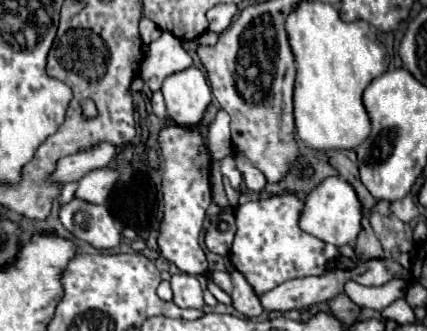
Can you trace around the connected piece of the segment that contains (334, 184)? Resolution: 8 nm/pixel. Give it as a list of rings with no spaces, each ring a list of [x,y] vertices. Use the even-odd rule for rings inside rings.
[[[328,177],[324,179],[310,195],[304,199],[304,213],[300,217],[300,227],[322,239],[324,243],[342,247],[342,245],[354,245],[360,231],[362,231],[362,203],[352,189],[352,185],[340,177]]]

